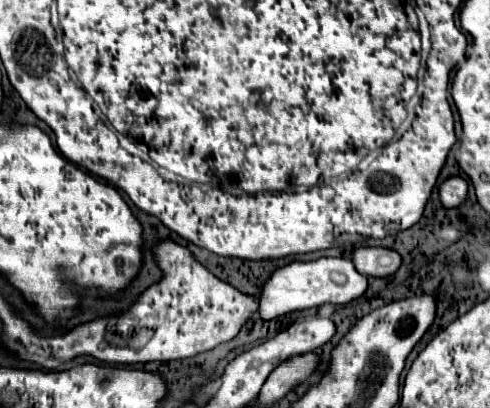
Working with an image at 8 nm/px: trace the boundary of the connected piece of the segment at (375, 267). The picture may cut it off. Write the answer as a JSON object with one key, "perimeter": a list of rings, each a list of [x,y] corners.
{"perimeter":[[[357,247],[351,255],[351,261],[361,275],[387,277],[399,269],[401,255],[385,247]]]}

